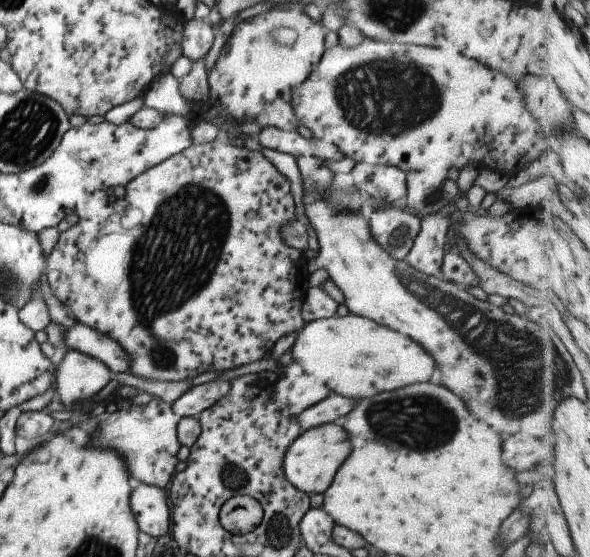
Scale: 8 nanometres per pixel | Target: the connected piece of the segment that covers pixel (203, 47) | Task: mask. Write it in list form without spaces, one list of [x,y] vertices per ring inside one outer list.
[[[190,18],[184,25],[184,34],[180,41],[182,55],[192,62],[202,60],[213,46],[215,30],[209,20]]]

